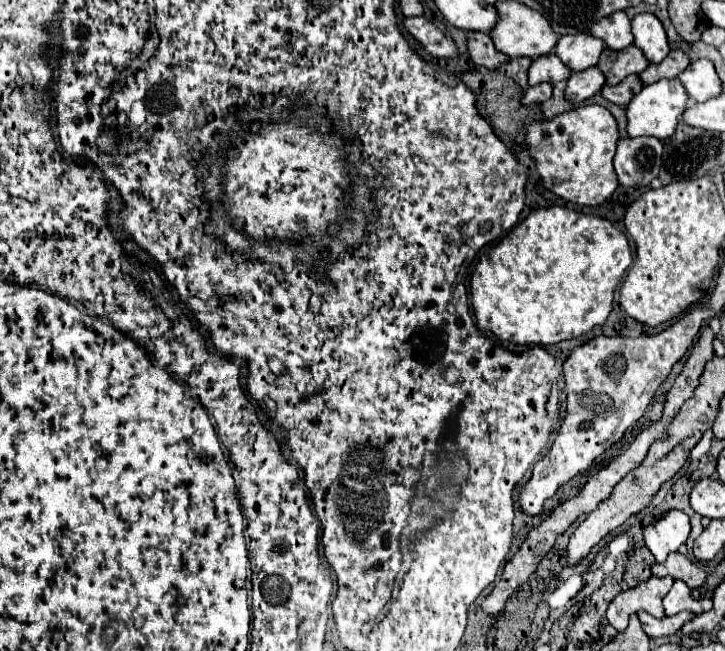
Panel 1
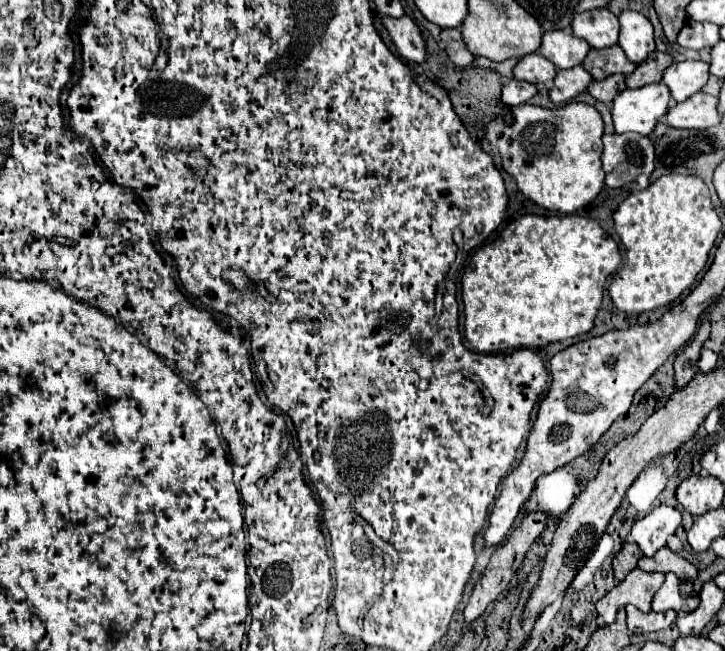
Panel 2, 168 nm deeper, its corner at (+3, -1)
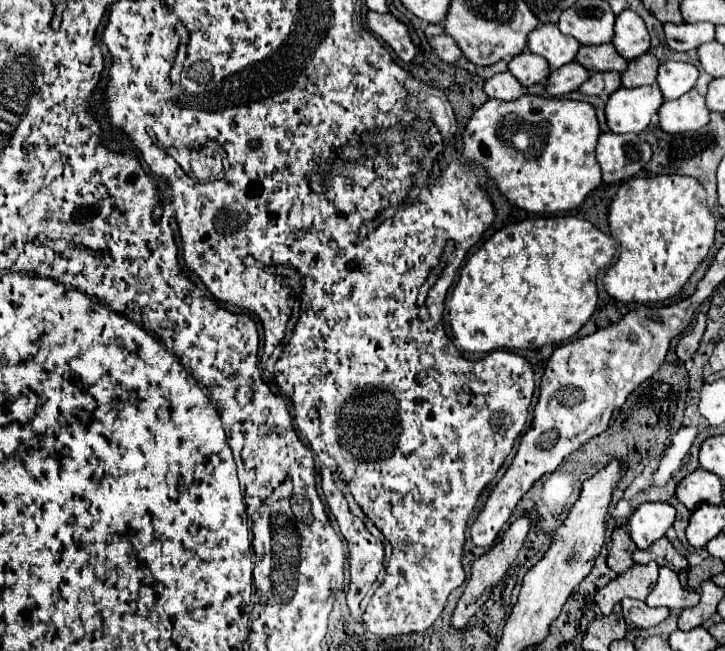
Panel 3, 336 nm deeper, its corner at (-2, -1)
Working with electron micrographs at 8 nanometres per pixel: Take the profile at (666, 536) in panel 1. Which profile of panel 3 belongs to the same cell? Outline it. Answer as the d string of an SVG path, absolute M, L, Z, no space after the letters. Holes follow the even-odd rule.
M643 503L629 519L629 535L639 549L649 549L675 521L675 507L669 503Z

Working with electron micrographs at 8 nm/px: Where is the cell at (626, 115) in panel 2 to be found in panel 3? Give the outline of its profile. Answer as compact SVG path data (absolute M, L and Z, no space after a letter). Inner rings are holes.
M657 85L635 89L621 87L605 105L607 125L613 133L641 133L649 127L661 105L663 97Z

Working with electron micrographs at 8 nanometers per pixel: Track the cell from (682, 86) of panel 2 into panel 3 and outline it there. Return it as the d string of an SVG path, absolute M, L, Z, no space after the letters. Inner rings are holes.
M665 61L659 67L657 83L663 91L665 99L677 99L691 91L699 79L699 69L693 63L681 61Z

